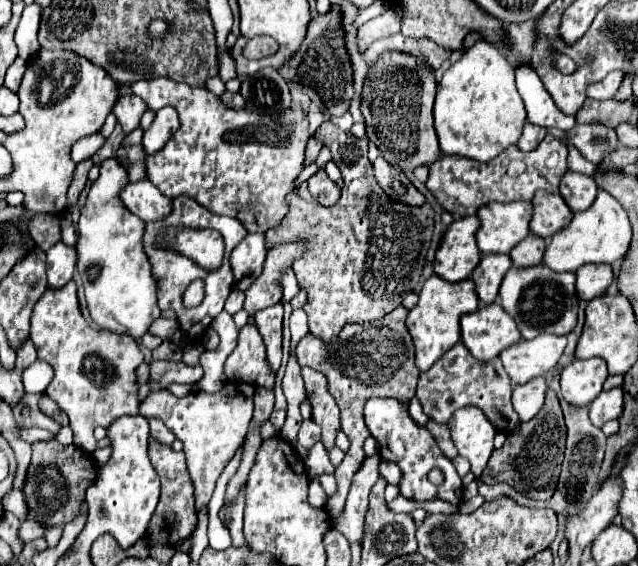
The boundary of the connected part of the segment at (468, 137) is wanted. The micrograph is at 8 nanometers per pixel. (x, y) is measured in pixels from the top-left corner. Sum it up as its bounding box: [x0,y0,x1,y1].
[434,40,526,162]

